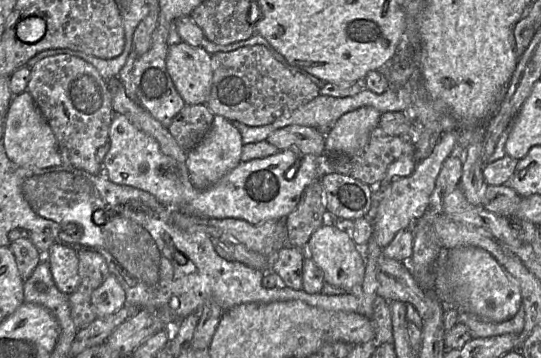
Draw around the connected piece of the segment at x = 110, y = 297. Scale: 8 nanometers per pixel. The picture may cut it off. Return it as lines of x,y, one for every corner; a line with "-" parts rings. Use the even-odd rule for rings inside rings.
110,274
93,291
91,304
97,317
110,315
126,305
126,293
114,275

